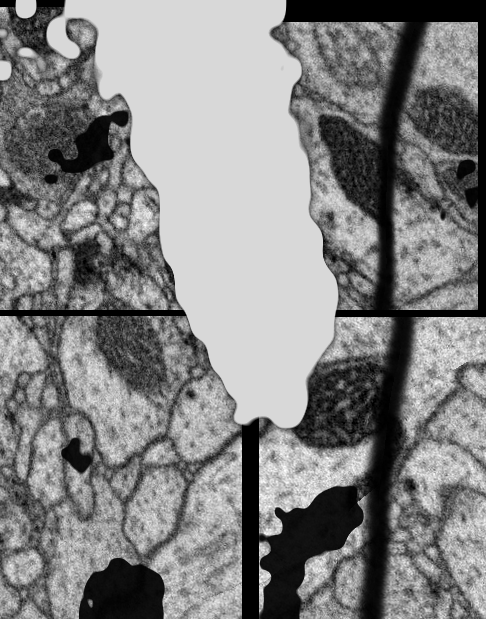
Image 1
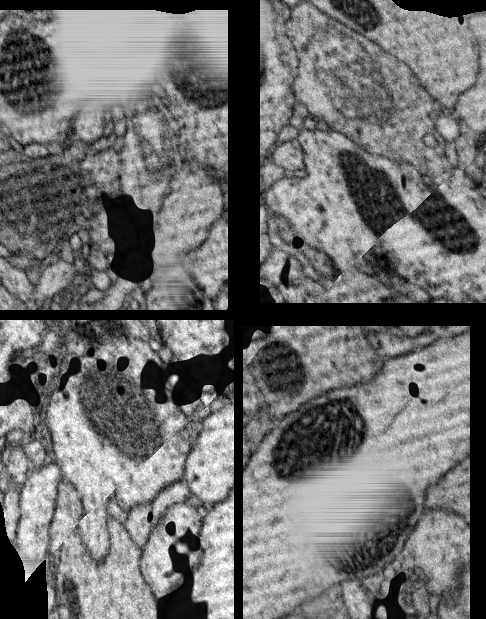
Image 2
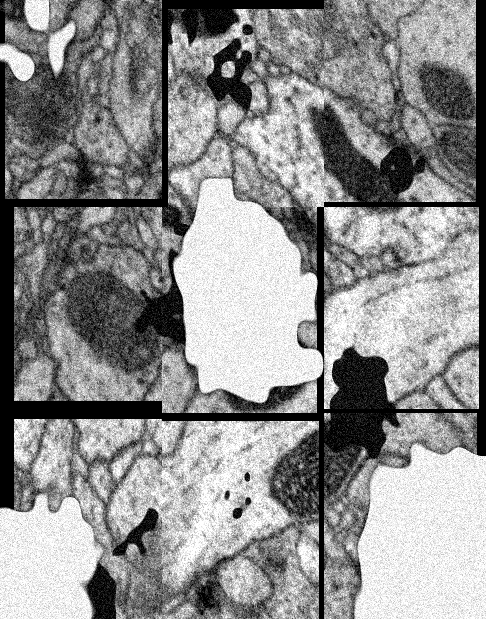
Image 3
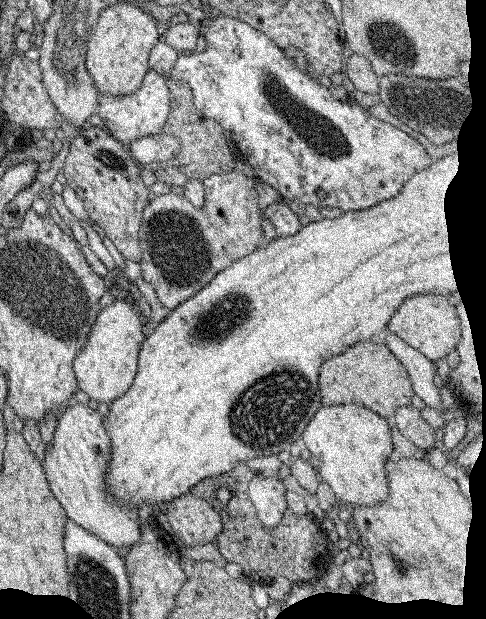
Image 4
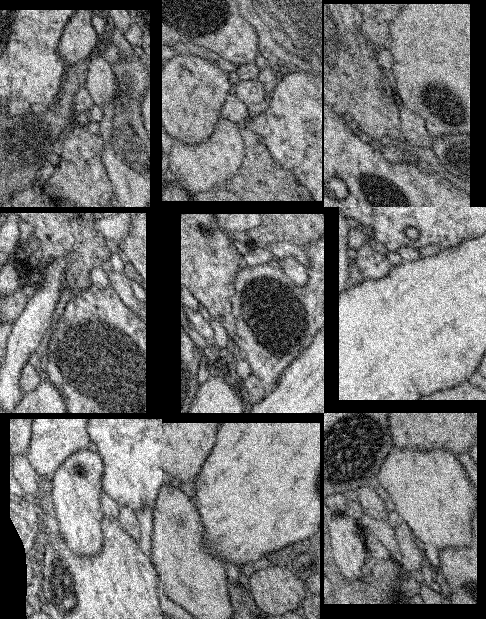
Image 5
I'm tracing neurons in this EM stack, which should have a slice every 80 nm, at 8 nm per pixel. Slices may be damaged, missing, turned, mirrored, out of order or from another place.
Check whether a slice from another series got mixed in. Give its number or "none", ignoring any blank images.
none

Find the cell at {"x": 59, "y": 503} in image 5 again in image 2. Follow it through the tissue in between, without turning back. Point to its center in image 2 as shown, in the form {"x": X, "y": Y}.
{"x": 93, "y": 522}

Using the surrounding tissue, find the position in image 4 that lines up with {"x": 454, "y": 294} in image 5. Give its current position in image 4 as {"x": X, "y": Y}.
{"x": 359, "y": 255}

